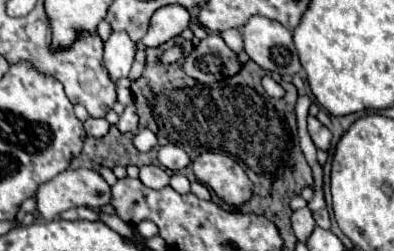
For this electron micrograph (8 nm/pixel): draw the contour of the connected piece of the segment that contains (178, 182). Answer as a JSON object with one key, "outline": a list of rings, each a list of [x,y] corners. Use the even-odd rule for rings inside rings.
{"outline":[[[175,173],[175,175],[171,177],[171,187],[173,187],[177,193],[189,193],[189,191],[191,191],[189,179],[187,179],[185,175],[181,175],[181,173]]]}

